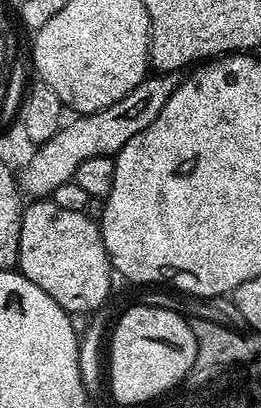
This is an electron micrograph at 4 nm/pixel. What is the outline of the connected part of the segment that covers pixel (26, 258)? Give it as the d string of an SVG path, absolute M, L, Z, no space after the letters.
M38 198L21 213L17 267L43 293L47 293L64 311L93 311L105 303L115 272L101 236L96 218L86 212L61 209L52 198Z

